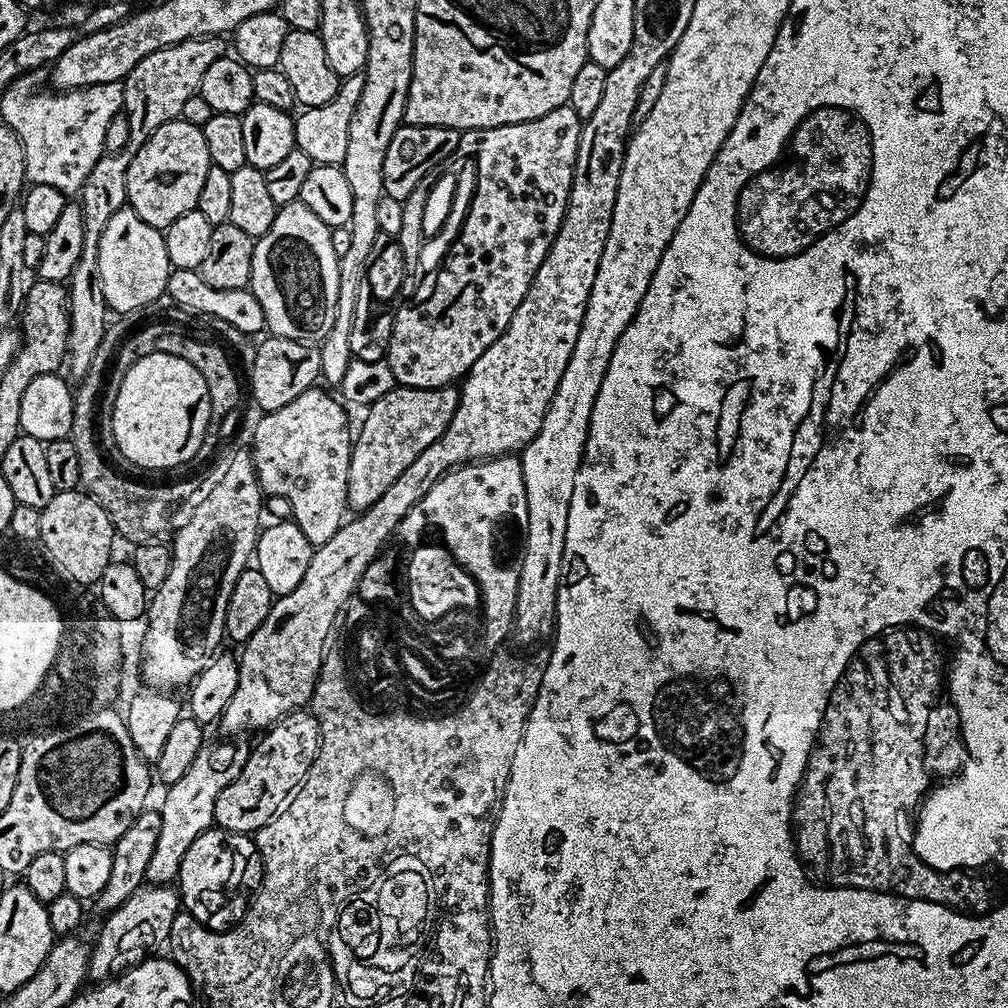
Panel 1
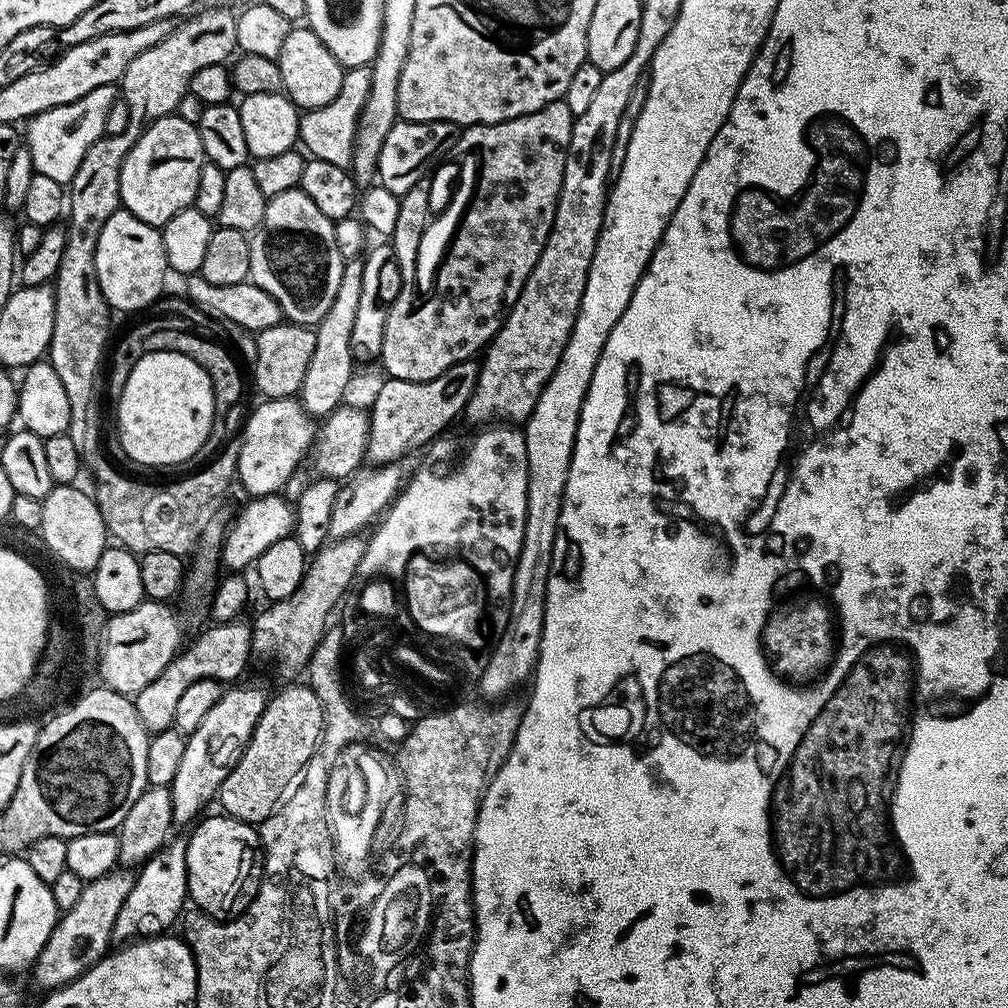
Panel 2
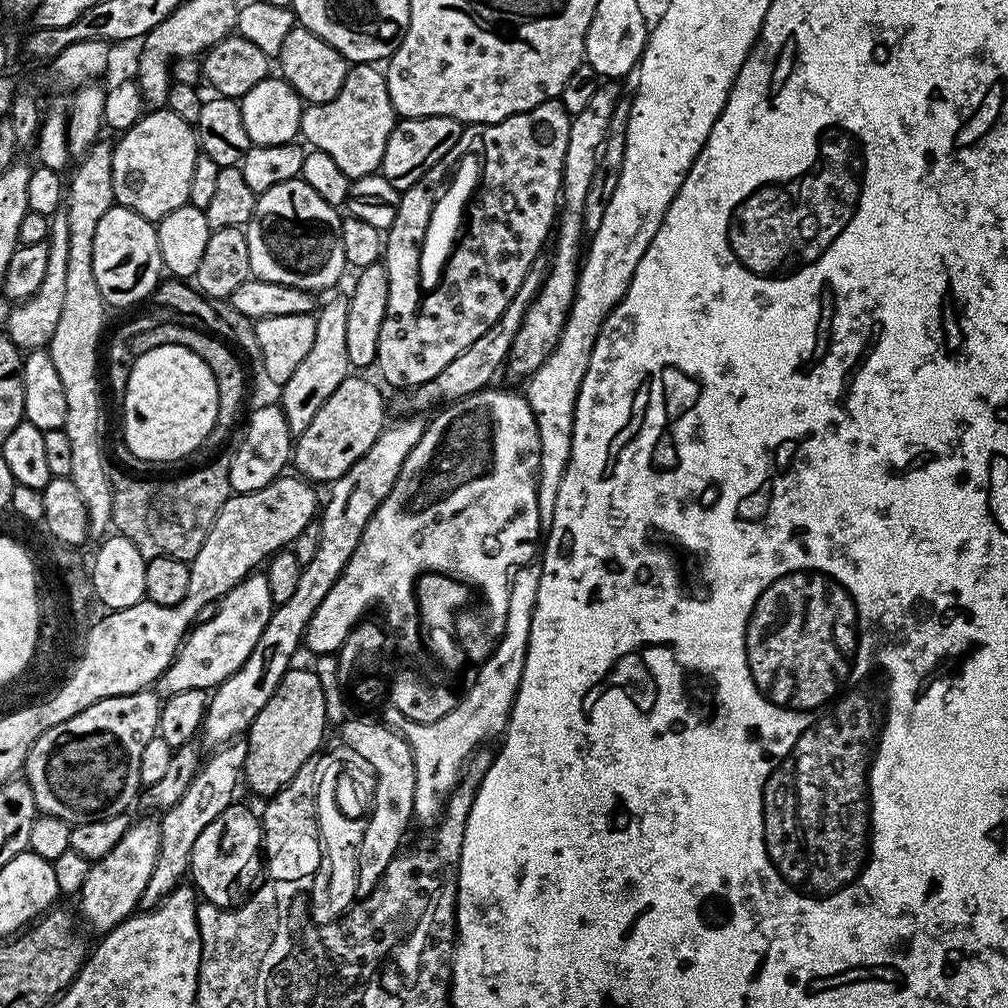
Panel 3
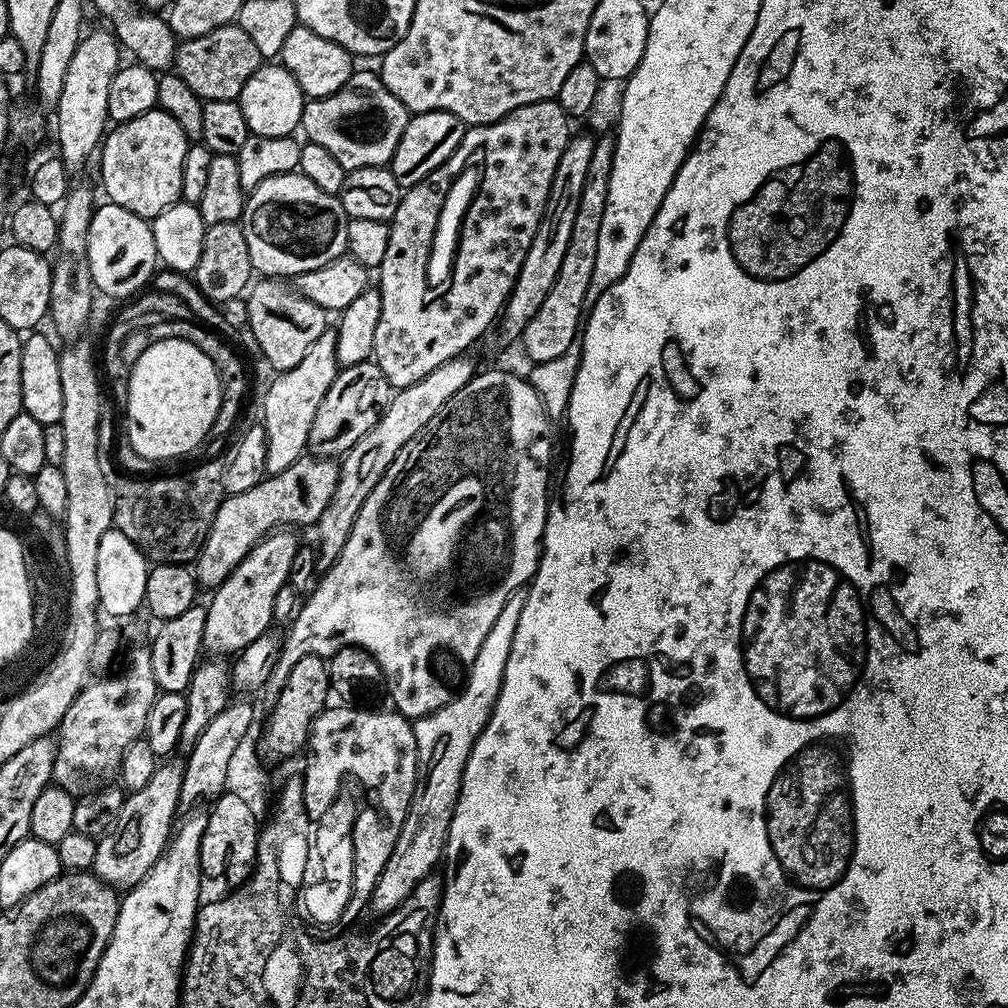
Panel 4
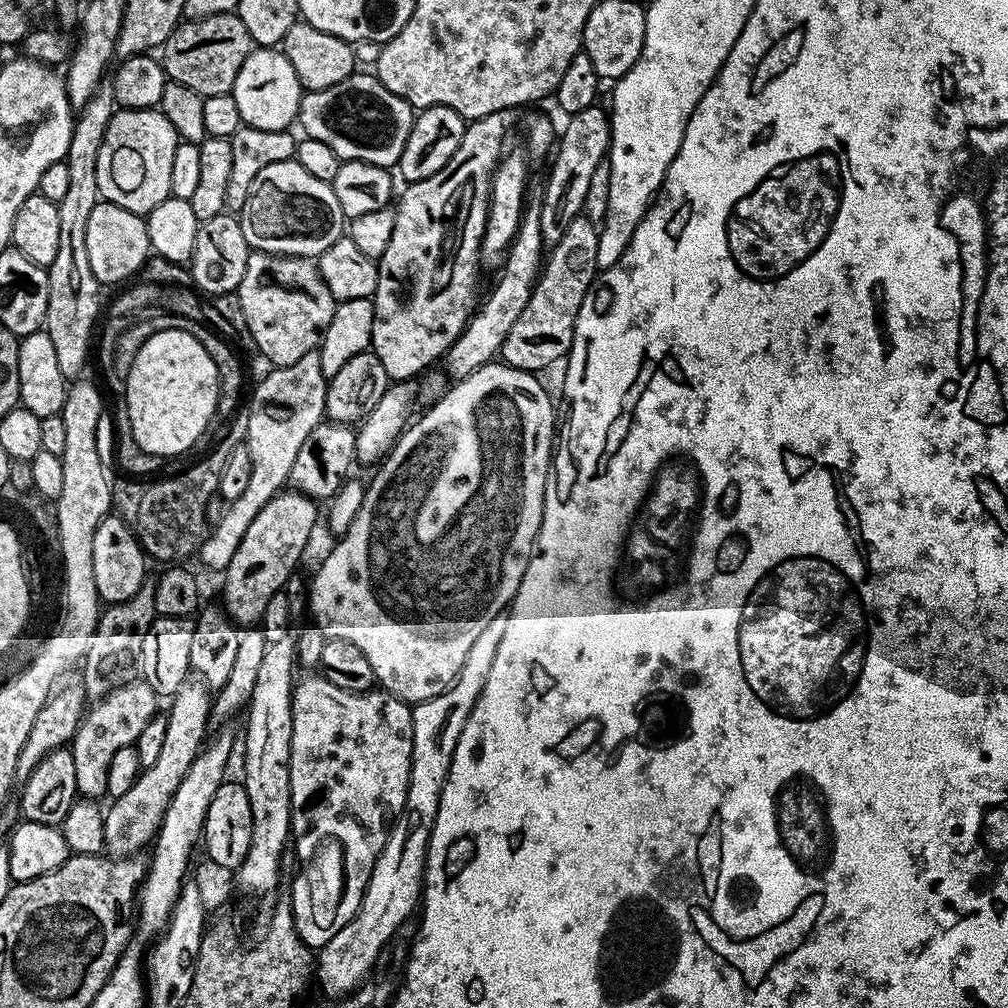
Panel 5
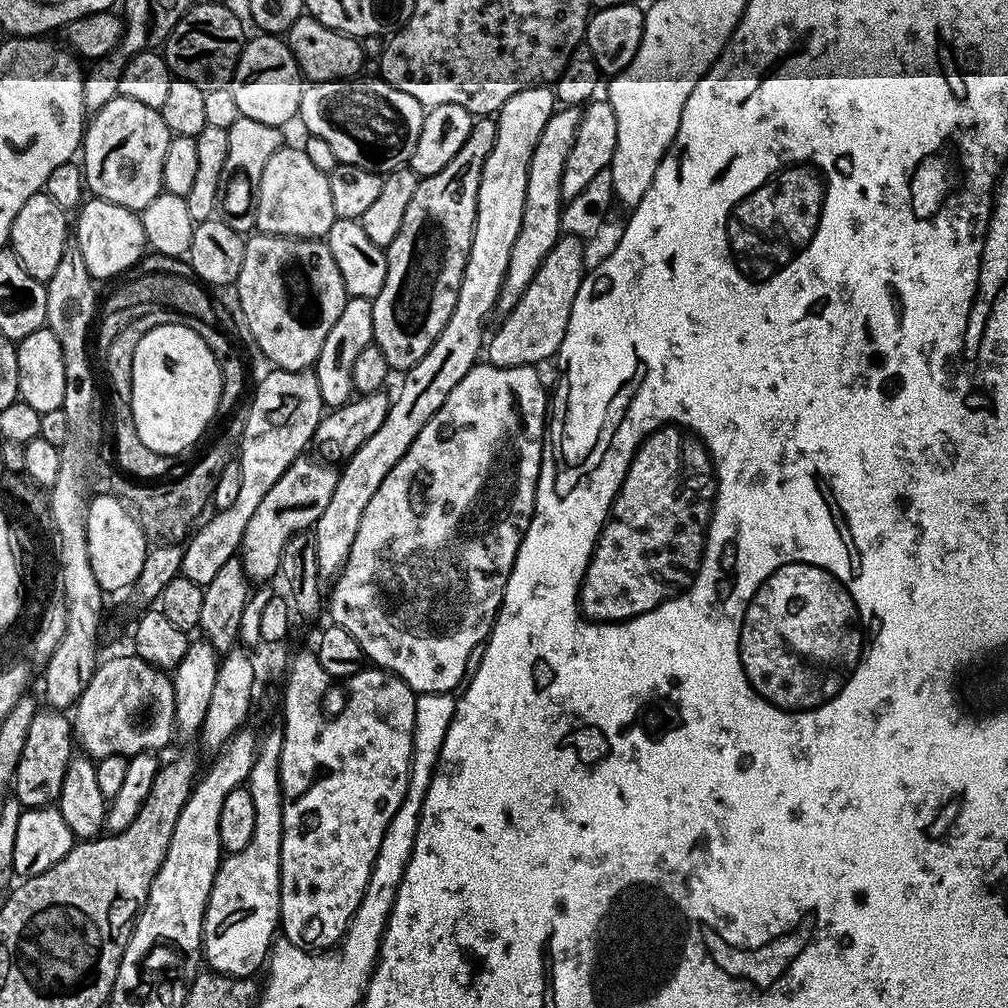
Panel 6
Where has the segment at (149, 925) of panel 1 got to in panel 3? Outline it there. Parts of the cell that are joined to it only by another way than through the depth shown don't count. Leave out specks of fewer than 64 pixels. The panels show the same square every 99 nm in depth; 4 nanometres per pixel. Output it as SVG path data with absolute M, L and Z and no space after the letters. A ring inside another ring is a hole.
M237 738L223 746L217 747L216 752L208 761L197 767L196 776L186 786L186 794L174 807L159 817L160 845L158 846L158 862L154 862L154 874L150 874L150 882L146 882L146 890L140 899L140 908L147 910L161 904L173 890L181 887L180 880L189 875L192 866L192 851L194 842L198 842L198 834L218 818L234 803L236 796L236 783L239 785L242 780L246 754L248 753L247 743Z

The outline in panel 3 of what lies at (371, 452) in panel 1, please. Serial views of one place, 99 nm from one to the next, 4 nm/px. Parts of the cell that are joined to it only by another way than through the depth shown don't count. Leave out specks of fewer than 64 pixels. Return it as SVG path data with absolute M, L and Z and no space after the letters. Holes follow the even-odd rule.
M541 254L530 266L526 278L522 278L522 286L518 286L518 294L510 298L510 306L502 310L502 318L498 318L498 322L490 326L490 330L486 330L482 338L474 342L474 346L466 346L466 350L462 350L462 354L458 354L458 358L454 358L454 362L450 362L435 378L411 389L412 404L416 407L413 409L424 410L420 408L428 408L431 404L440 406L445 402L461 400L463 396L481 392L483 388L489 387L495 381L492 379L499 374L500 368L502 372L505 367L508 352L514 346L514 334L518 334L522 326L522 318L526 318L526 310L530 302L534 302L534 298L542 290L544 279L548 277L549 263L549 257Z

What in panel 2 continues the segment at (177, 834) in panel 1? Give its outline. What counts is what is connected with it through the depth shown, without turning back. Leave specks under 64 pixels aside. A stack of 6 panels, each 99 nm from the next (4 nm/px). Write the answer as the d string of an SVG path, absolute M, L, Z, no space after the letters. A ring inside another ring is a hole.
M244 683L225 687L218 702L214 702L213 709L206 714L206 718L202 718L198 730L187 737L182 763L178 766L178 774L174 774L174 782L170 786L174 802L173 825L191 825L205 811L203 808L211 800L213 803L222 782L226 782L230 770L246 750L254 734L254 726L258 726L258 718L262 718L264 707L270 699L269 693L264 693L256 684Z

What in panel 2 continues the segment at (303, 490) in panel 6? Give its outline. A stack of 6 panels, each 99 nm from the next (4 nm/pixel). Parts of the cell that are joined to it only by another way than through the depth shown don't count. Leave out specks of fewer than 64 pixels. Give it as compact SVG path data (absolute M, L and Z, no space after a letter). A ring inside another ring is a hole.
M213 623L212 628L206 629L188 649L185 647L177 654L154 682L150 682L134 696L140 721L149 733L155 734L175 725L178 701L182 699L182 693L190 690L190 686L194 686L194 682L203 680L236 682L243 677L240 675L248 664L248 656L253 655L253 650L251 627L247 623L245 625L242 623Z

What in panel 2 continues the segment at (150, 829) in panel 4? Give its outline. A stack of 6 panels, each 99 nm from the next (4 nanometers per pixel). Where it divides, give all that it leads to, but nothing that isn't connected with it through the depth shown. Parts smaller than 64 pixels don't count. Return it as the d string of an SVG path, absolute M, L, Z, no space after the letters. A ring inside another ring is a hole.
M113 870L102 878L85 883L82 898L78 898L72 909L57 919L42 954L31 969L30 975L36 979L38 987L43 990L61 988L71 980L77 980L104 957L113 943L114 922L118 918L118 910L122 910L122 902L126 902L126 894L130 894L133 879L131 871Z

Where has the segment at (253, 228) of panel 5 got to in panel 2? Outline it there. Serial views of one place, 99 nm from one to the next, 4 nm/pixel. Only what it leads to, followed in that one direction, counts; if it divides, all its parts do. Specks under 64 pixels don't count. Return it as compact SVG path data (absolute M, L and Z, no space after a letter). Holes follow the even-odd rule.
M291 188L286 194L278 194L269 199L266 214L262 214L260 227L250 236L250 270L251 283L262 286L274 302L284 312L284 320L305 326L315 326L326 318L326 310L334 302L334 294L338 294L338 282L342 282L344 259L338 250L338 242L334 238L334 222L314 206L314 201L306 198L302 189Z

